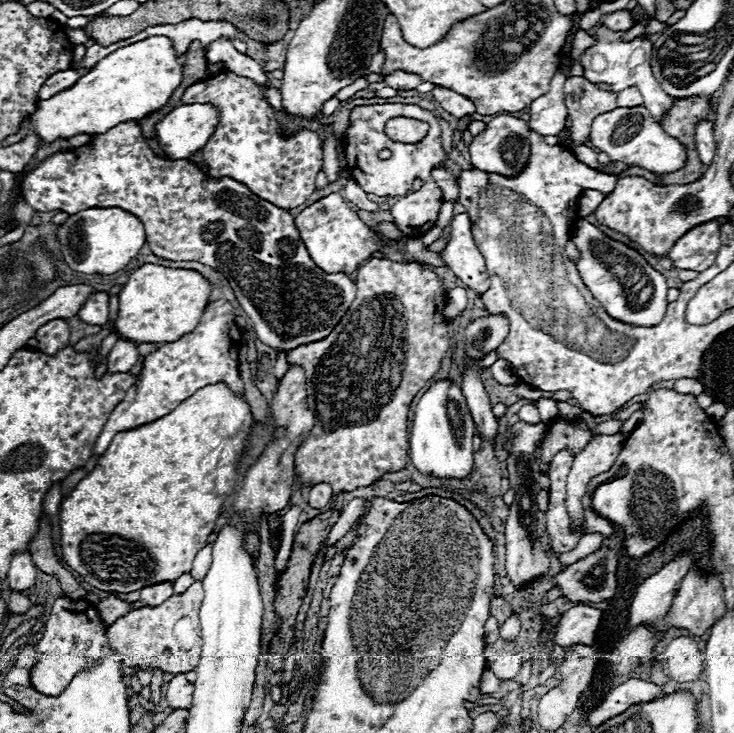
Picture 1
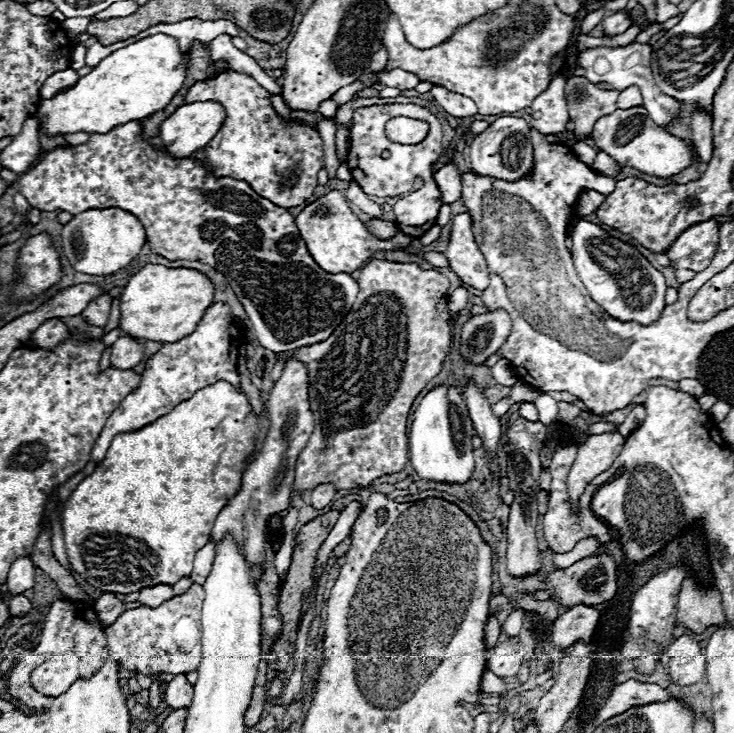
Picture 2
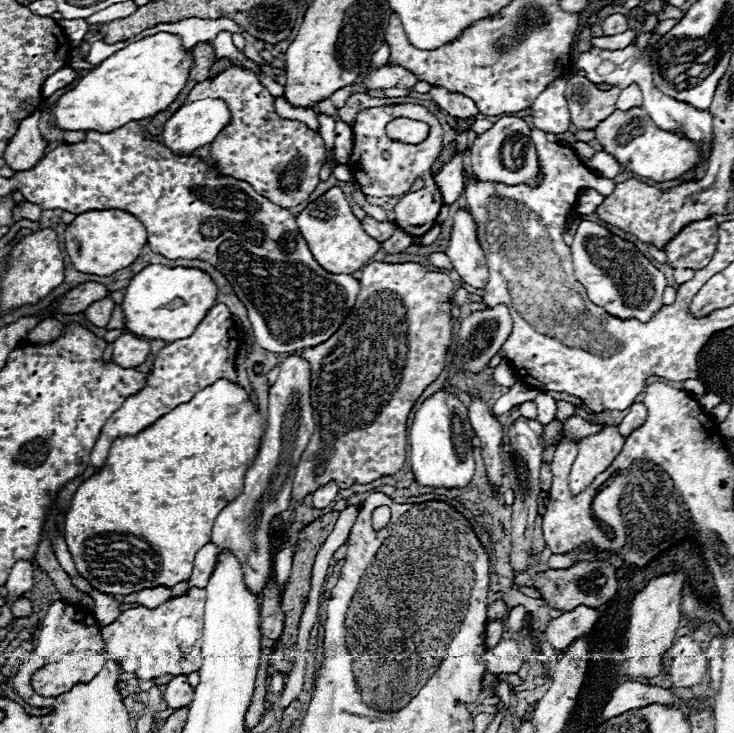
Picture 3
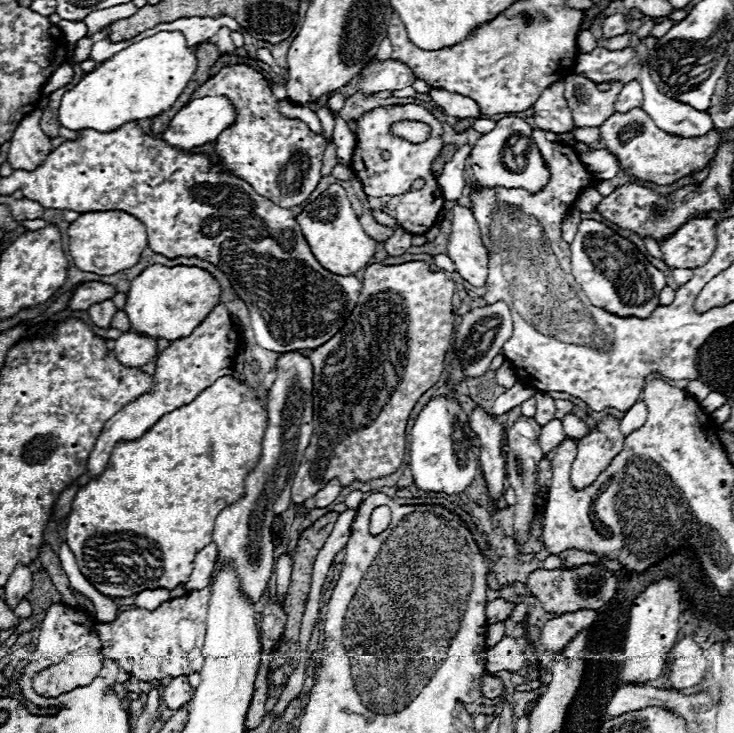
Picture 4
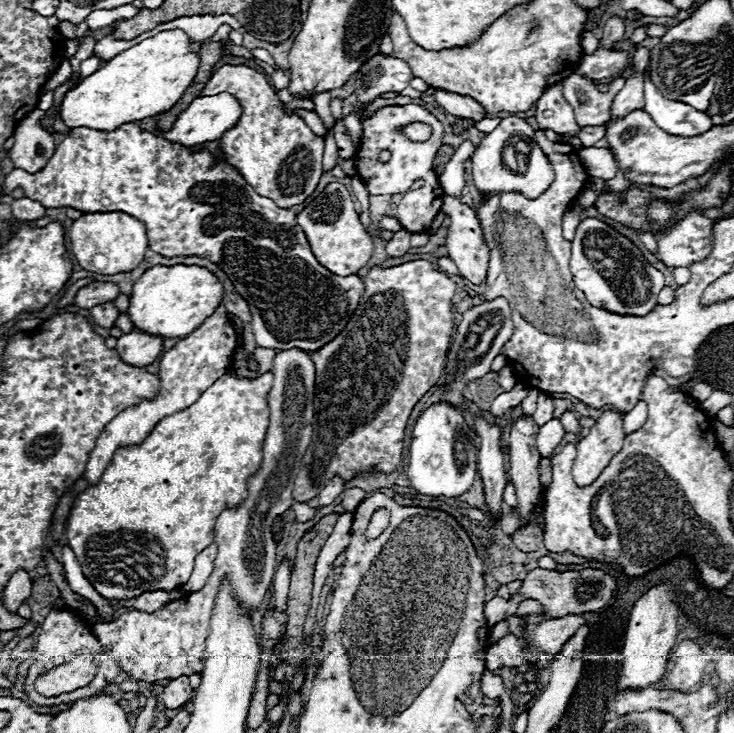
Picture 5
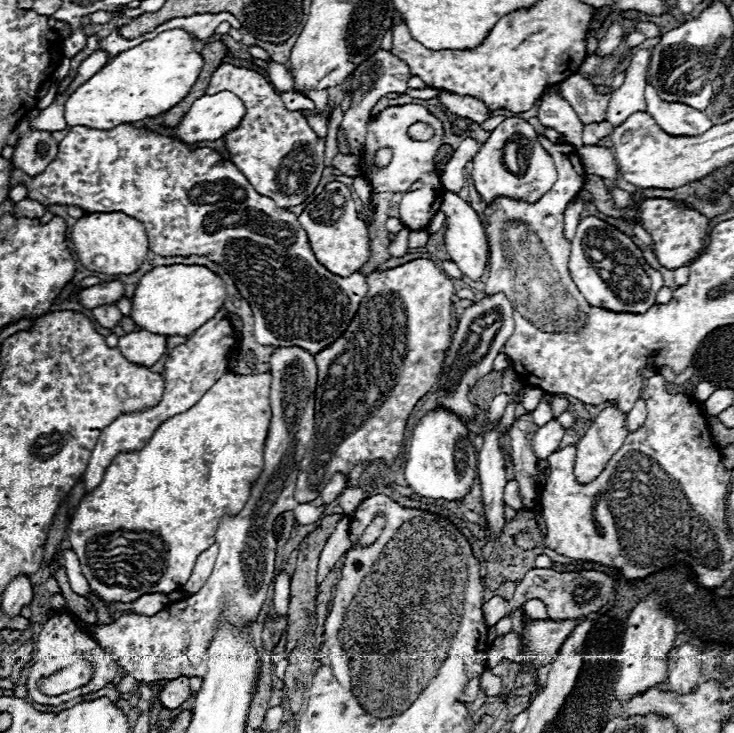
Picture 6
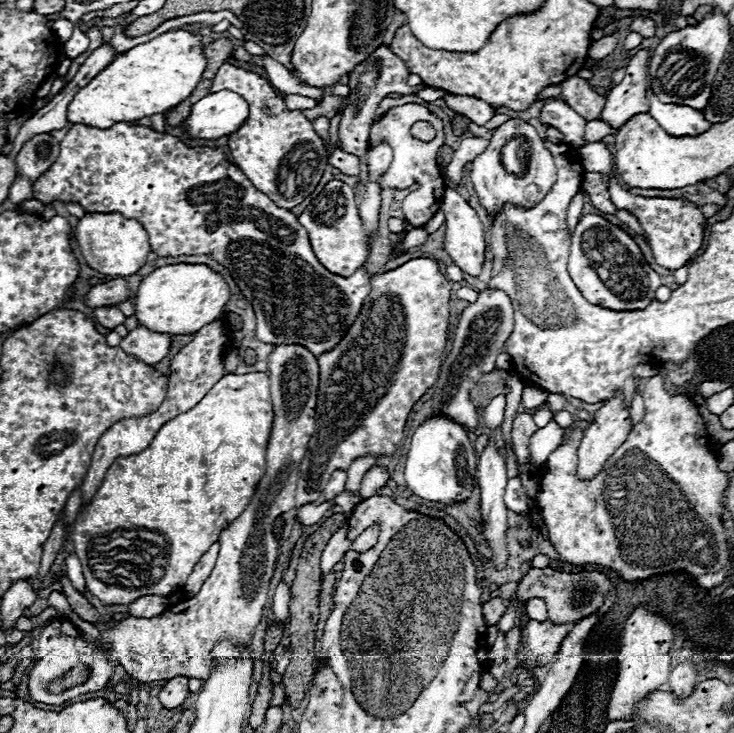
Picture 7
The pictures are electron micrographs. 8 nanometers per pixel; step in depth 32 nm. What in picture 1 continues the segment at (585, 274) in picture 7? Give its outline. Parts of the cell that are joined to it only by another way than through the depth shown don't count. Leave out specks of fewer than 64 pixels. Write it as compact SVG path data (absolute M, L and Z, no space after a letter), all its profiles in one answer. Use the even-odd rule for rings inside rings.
M584 218L576 222L576 228L572 232L572 242L580 250L576 270L584 286L612 318L636 326L652 326L664 318L668 306L666 278L658 270L654 270L644 260L642 254L638 254L634 248L618 240L608 238L602 230L598 230L594 224L590 224Z

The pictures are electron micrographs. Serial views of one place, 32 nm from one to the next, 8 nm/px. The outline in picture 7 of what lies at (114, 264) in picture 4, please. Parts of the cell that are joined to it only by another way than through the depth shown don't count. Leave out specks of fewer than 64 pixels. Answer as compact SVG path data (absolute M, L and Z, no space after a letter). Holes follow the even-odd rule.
M86 212L80 218L74 234L80 242L86 264L106 276L132 276L132 274L136 274L146 264L146 256L152 252L144 226L136 220L128 220L120 214Z

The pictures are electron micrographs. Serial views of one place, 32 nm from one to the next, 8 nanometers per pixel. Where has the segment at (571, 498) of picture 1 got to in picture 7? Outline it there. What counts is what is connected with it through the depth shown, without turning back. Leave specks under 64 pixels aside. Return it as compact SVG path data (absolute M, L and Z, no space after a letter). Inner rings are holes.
M616 392L594 414L592 424L584 432L584 438L582 438L580 448L578 448L578 476L582 480L590 480L592 476L596 476L596 472L600 472L600 468L604 466L604 460L608 460L608 456L612 456L612 452L616 452L616 448L628 438L630 430L632 430L630 408L624 406L624 396L620 392Z

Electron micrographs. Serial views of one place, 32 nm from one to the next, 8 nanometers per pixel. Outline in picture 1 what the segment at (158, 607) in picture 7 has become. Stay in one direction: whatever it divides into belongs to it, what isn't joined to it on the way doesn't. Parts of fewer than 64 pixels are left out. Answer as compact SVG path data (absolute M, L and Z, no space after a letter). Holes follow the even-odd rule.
M154 584L140 590L140 602L144 602L146 606L158 606L164 600L168 600L172 594L174 594L172 584Z

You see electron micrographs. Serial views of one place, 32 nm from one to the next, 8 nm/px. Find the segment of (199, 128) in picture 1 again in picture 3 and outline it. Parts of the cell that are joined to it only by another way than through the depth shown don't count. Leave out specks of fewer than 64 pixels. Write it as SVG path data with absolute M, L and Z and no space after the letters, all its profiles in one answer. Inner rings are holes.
M204 98L184 104L164 126L162 142L180 154L210 144L232 120L230 108L220 98Z

